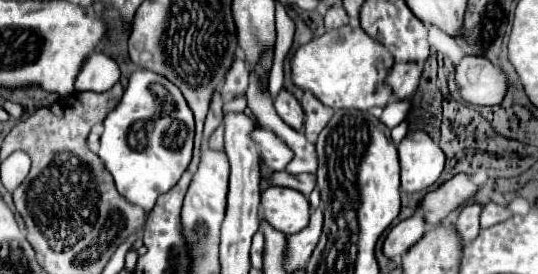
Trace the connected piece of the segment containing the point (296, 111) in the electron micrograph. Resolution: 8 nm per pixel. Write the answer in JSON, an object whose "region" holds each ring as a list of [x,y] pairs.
{"region":[[[282,89],[274,101],[274,109],[276,113],[280,115],[280,119],[284,123],[288,123],[292,129],[300,131],[302,129],[302,123],[304,123],[304,111],[302,111],[302,105],[300,101],[286,89]]]}

